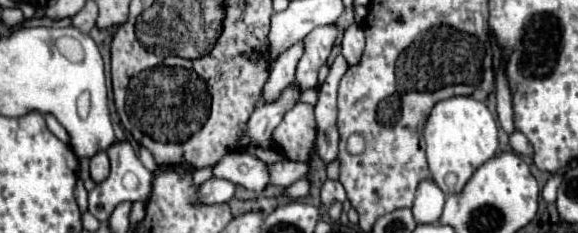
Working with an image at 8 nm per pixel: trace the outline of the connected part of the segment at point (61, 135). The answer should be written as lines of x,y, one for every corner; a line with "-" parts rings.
46,113
44,115
44,119
46,119
46,125
48,125
48,129
60,139
60,141
64,141
64,143
70,143
70,135
68,135
68,131
58,123
58,119
54,117
54,115
50,115
50,113

